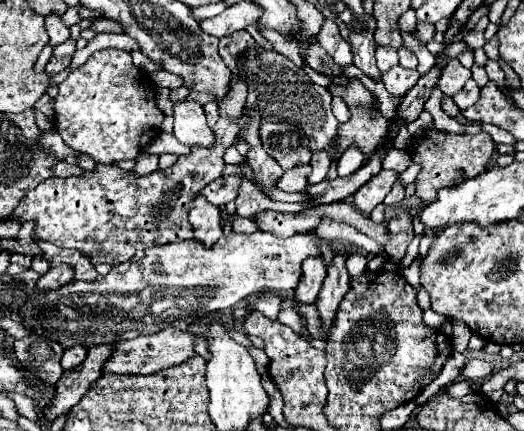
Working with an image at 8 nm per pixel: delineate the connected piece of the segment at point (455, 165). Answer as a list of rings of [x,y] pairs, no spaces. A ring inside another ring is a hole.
[[[423,130],[419,136],[413,136],[409,140],[409,152],[411,158],[421,164],[421,172],[415,180],[415,196],[419,196],[423,202],[435,200],[435,192],[445,186],[457,186],[465,182],[467,178],[475,178],[481,172],[487,170],[489,160],[493,156],[495,142],[489,134],[479,132],[475,136],[461,136],[461,134],[449,134],[441,130]]]

